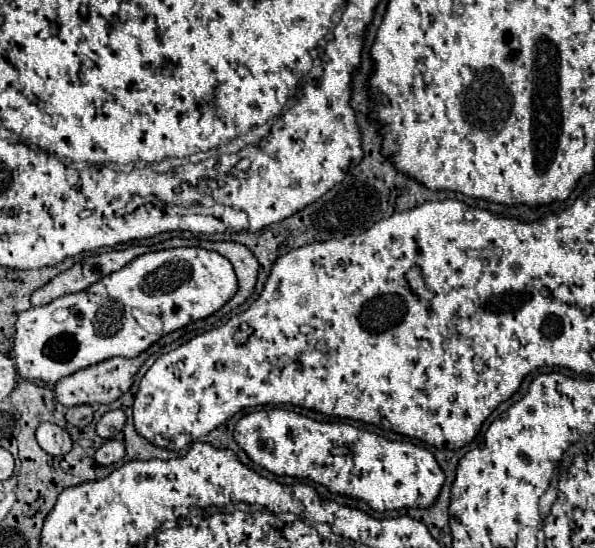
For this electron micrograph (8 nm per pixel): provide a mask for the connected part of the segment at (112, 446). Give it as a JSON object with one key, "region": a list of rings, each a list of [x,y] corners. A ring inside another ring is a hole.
{"region":[[[116,439],[104,441],[104,445],[94,455],[98,465],[112,465],[112,463],[122,461],[122,457],[124,457],[124,443],[116,441]]]}

